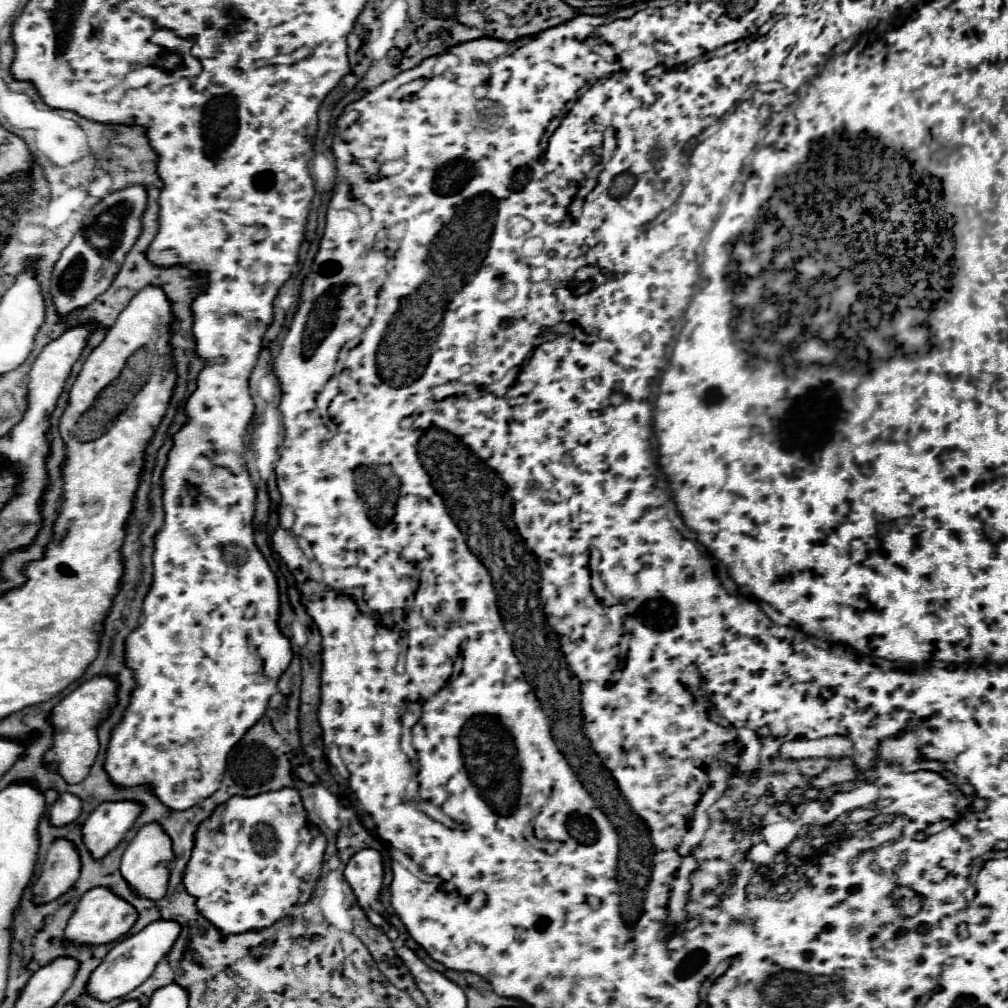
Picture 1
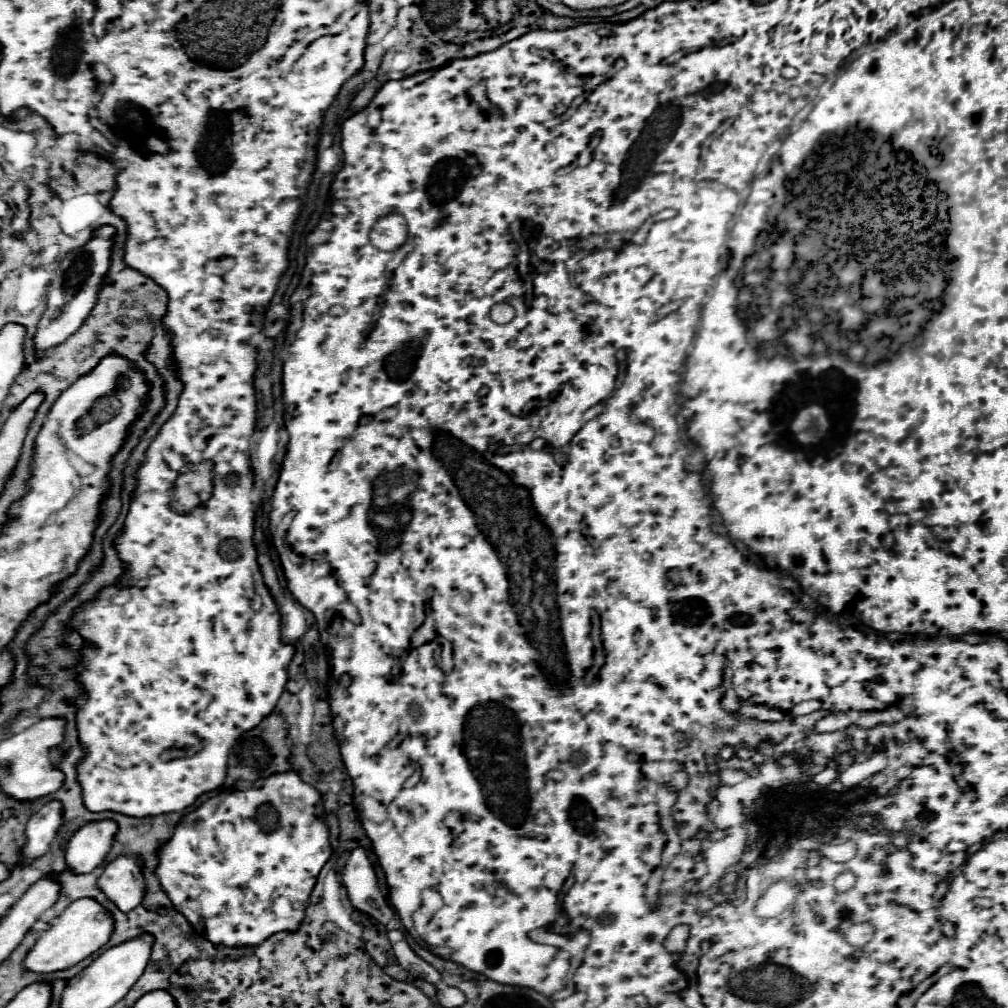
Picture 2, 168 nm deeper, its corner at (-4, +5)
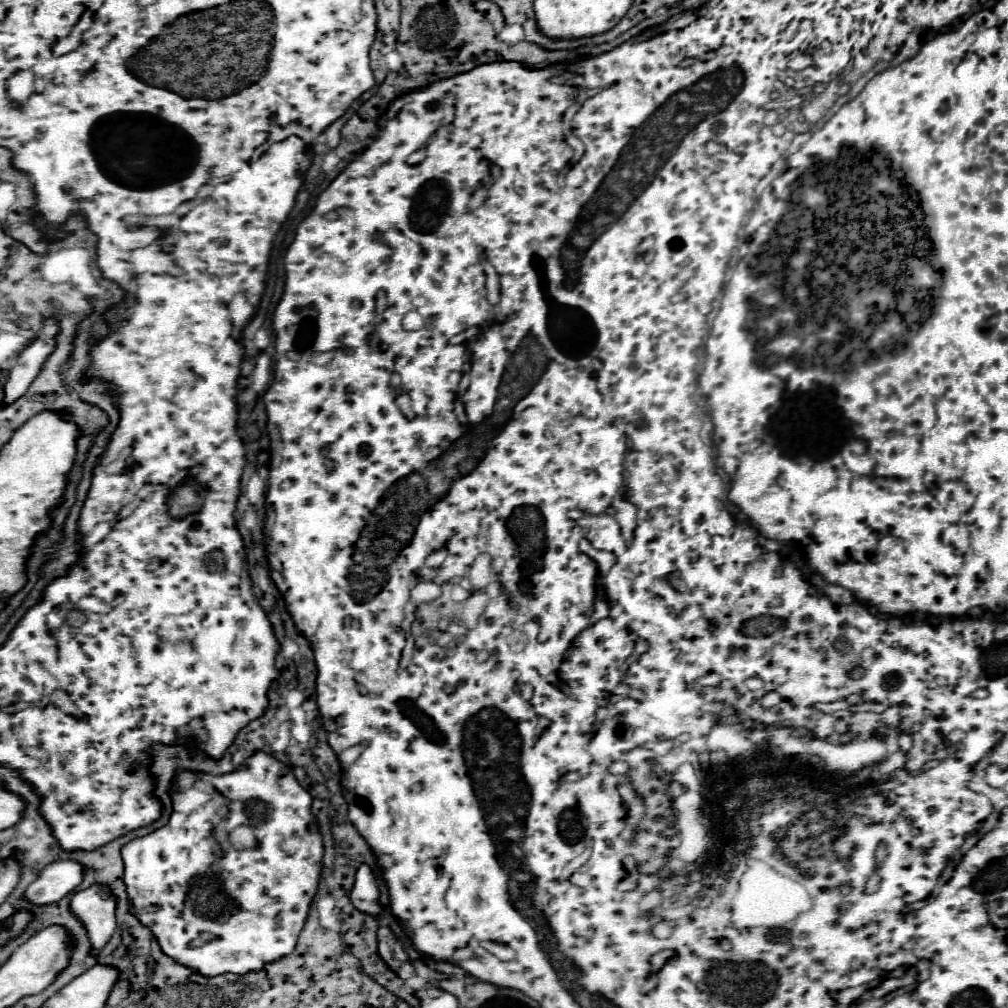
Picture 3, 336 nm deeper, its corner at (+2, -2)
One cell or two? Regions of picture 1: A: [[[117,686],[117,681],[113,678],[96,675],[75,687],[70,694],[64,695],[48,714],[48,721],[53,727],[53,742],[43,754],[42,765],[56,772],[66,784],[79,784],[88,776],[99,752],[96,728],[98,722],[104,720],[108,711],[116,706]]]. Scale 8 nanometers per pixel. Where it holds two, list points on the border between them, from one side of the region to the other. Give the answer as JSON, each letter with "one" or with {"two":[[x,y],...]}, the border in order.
{"A":"one"}

